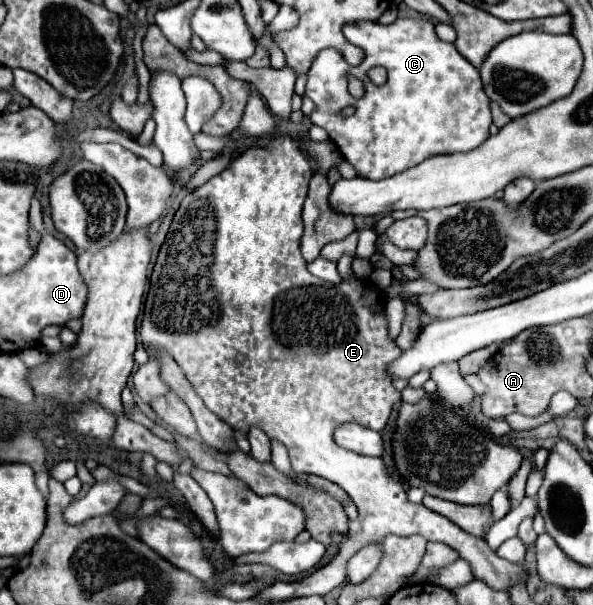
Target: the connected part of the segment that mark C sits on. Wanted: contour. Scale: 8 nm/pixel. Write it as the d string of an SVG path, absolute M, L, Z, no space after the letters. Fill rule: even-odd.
M396 19L390 25L374 21L346 23L342 29L344 37L364 51L364 61L358 67L350 67L336 49L324 49L312 61L308 71L306 95L314 101L316 109L308 115L312 125L328 131L332 143L340 149L344 159L356 167L356 171L366 179L386 179L404 169L410 169L430 155L472 151L488 137L488 127L492 123L490 99L486 97L480 81L478 69L468 63L452 43L438 39L434 25L426 19ZM380 65L388 71L388 81L384 85L374 85L366 71ZM348 75L354 75L364 83L364 97L354 99L348 93ZM354 107L354 115L344 117L342 109Z

